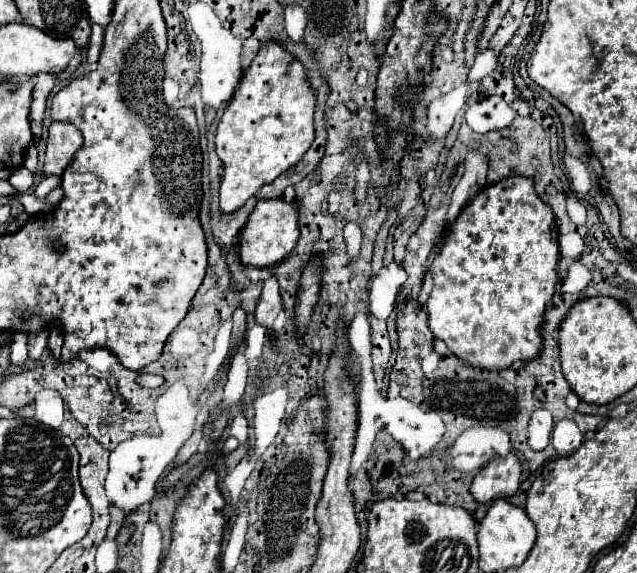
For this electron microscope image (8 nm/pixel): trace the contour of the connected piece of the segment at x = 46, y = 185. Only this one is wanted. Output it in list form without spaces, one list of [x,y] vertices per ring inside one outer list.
[[[44,175],[42,181],[40,181],[40,183],[36,185],[36,189],[34,189],[34,195],[36,195],[36,197],[44,197],[44,195],[50,193],[52,189],[60,187],[60,183],[62,183],[62,179],[60,179],[58,175]]]

